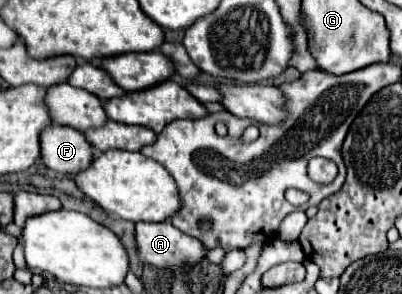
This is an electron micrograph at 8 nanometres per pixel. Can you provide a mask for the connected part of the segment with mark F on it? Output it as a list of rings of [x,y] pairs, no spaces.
[[[53,125],[41,133],[41,159],[55,173],[75,175],[91,165],[93,147],[81,131]]]

